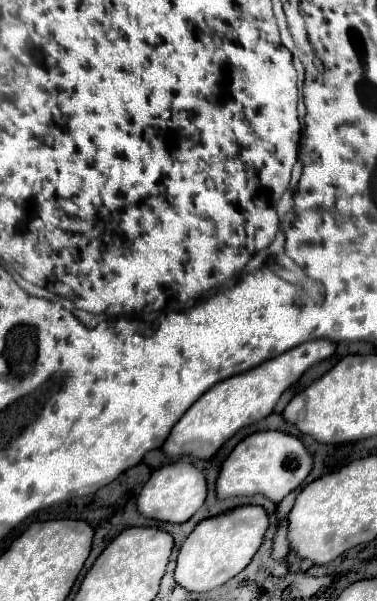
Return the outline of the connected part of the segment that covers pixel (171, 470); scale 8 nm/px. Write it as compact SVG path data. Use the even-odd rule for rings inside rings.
M175 462L175 464L167 464L153 470L151 478L147 480L147 484L143 486L137 498L137 510L151 520L183 524L201 508L201 504L205 502L205 496L207 496L205 476L191 464Z

